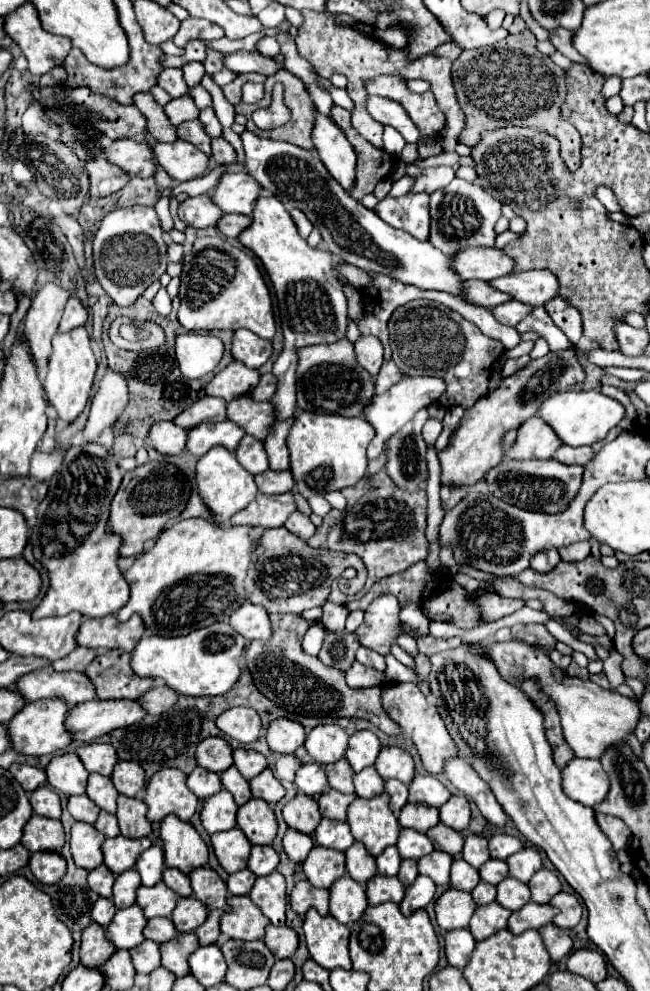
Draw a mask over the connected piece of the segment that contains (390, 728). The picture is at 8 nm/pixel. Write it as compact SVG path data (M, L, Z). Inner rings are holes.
M271 614L271 638L269 640L251 640L243 648L243 668L247 668L253 676L257 690L275 702L279 708L297 714L297 716L329 716L329 718L365 718L373 722L385 734L401 734L401 728L385 716L381 708L381 688L349 688L345 682L345 674L337 672L337 668L329 668L321 664L317 656L309 656L303 652L301 642L303 634L309 628L309 622L299 616L281 616Z

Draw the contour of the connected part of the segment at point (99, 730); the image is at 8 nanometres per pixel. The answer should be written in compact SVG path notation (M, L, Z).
M89 700L69 708L65 728L71 740L91 742L117 728L135 724L145 716L145 710L135 700Z

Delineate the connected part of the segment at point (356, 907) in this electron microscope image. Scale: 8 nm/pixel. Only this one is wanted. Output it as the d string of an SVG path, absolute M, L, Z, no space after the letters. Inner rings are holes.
M343 876L333 884L331 888L331 904L329 910L331 914L341 922L341 924L351 924L357 922L367 908L367 896L365 888L355 882L351 876Z

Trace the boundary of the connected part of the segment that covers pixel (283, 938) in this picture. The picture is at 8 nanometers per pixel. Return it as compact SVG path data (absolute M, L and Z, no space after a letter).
M273 924L267 926L267 934L265 934L263 942L277 958L291 958L299 946L299 938L293 928L273 926Z

